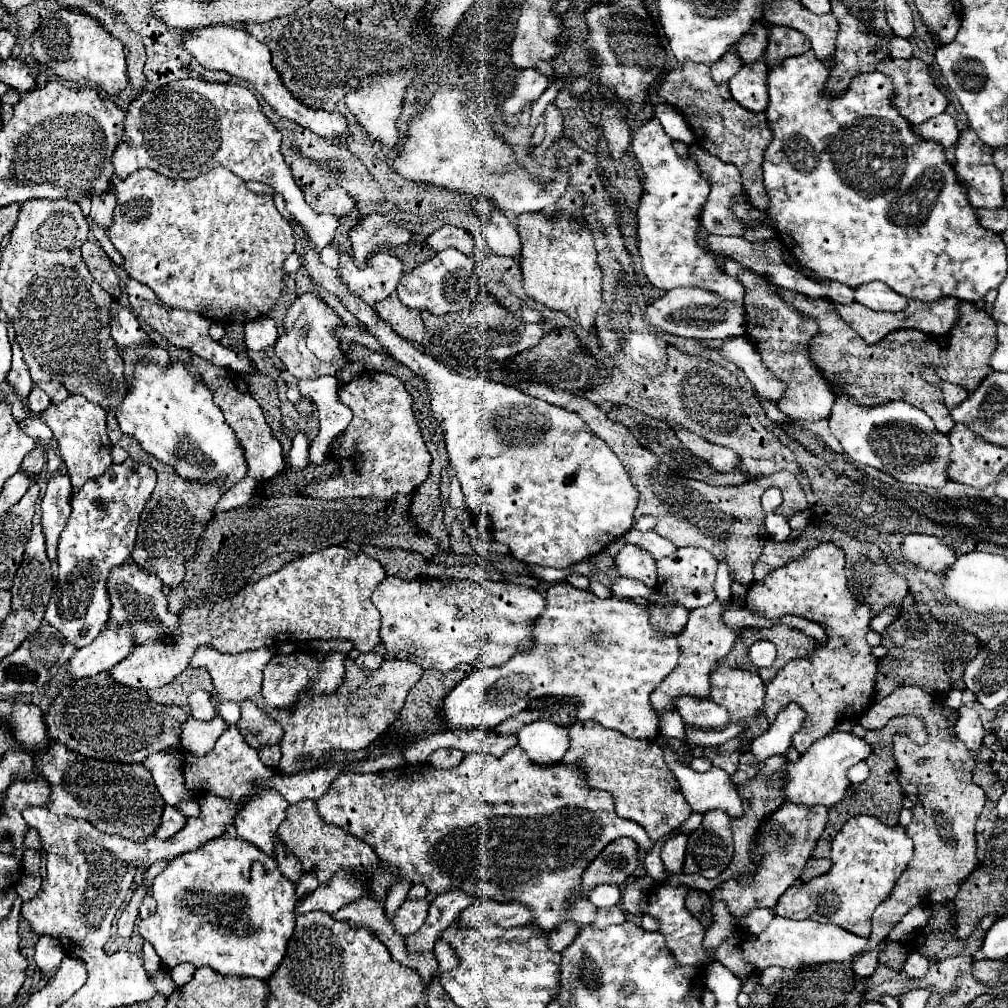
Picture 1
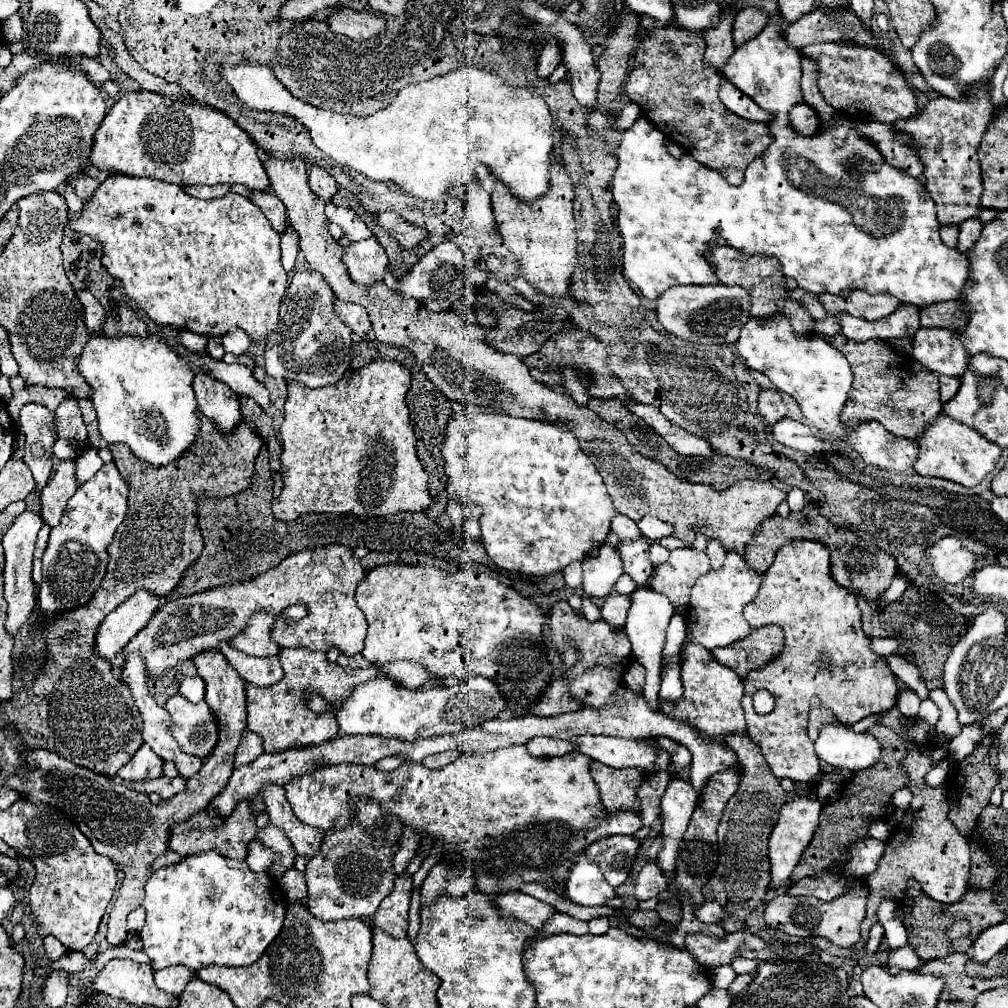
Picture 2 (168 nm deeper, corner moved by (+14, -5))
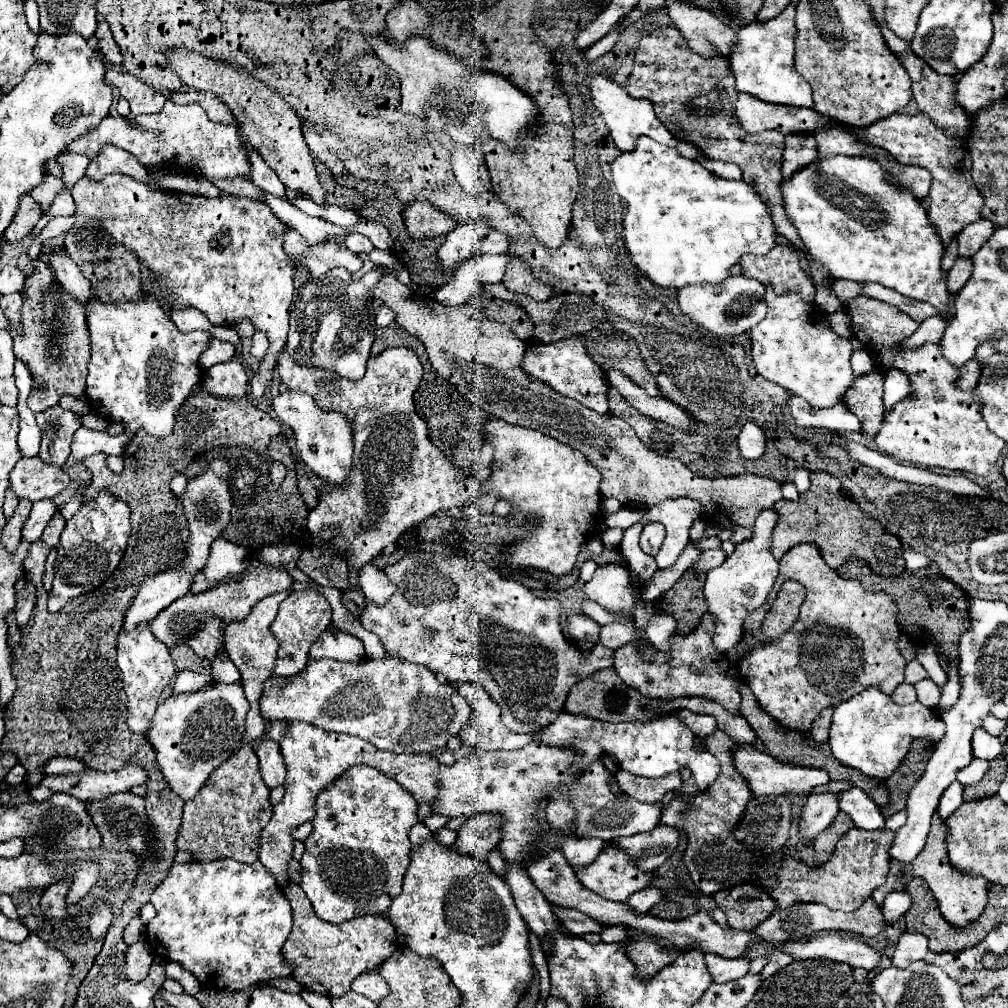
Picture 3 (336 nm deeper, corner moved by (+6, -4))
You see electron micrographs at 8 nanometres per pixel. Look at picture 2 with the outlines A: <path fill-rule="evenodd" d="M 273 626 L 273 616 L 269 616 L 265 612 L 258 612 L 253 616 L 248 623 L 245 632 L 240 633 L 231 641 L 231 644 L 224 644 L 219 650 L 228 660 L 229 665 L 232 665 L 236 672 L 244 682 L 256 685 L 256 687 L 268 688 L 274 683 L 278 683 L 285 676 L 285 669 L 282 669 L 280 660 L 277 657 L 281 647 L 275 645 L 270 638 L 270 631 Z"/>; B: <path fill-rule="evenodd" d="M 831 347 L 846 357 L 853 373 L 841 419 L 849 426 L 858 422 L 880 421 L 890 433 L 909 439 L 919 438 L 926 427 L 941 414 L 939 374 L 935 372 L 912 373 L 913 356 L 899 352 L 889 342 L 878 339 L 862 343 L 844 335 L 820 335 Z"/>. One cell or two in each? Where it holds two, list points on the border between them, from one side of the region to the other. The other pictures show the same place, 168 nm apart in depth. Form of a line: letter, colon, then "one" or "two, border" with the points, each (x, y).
A: two, border (231, 644), (237, 650), (254, 656), (276, 656)
B: one

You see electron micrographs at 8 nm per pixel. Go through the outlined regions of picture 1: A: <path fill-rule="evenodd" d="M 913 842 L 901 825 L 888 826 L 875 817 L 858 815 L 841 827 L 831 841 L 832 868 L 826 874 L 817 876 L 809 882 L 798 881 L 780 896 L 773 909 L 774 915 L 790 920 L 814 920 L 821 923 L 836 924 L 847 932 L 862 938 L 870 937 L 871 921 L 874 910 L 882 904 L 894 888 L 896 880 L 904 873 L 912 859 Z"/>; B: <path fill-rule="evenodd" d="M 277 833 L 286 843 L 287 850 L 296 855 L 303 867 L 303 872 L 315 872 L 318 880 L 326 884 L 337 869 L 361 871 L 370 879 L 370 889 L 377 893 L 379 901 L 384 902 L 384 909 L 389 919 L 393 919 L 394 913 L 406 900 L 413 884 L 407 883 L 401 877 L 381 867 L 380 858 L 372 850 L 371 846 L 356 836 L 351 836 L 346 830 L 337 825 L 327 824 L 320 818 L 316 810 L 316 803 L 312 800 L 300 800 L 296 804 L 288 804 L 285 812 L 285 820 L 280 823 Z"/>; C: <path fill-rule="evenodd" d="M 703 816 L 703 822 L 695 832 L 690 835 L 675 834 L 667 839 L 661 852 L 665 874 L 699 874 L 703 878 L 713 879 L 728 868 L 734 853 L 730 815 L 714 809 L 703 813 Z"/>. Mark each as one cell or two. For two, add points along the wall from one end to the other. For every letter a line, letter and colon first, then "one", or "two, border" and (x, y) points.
A: one
B: two, border (398, 877), (387, 892), (384, 902)
C: two, border (687, 835), (682, 865), (683, 873)

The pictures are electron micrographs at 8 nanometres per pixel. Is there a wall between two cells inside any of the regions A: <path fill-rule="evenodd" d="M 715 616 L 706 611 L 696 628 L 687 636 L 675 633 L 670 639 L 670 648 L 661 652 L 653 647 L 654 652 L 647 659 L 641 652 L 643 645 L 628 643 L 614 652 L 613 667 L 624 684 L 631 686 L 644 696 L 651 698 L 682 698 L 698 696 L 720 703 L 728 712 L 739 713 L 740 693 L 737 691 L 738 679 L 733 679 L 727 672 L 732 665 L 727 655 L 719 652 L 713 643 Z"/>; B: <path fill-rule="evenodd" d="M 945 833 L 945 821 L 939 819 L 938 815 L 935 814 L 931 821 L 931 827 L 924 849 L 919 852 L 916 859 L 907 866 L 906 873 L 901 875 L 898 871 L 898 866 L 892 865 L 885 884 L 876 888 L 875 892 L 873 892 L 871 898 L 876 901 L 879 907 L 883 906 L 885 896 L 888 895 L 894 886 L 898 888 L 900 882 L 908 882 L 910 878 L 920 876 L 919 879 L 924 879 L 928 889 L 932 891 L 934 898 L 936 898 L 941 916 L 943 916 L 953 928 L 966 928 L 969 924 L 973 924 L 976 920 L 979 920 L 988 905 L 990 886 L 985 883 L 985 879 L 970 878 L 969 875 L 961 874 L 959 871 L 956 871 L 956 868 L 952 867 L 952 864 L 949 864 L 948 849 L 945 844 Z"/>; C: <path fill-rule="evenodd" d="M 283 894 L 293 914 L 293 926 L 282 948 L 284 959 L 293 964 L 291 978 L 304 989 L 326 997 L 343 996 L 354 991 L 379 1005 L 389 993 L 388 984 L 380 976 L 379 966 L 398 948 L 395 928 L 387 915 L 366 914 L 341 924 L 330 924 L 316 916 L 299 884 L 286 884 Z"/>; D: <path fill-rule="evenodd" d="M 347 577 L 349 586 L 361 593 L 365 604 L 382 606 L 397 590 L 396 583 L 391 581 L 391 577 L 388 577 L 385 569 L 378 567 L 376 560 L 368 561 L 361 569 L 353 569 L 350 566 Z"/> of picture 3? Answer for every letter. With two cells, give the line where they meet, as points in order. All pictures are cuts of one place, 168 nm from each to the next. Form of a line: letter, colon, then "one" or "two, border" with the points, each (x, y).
A: one
B: one
C: two, border (378, 967), (374, 966), (362, 971), (349, 985), (351, 990)
D: one

